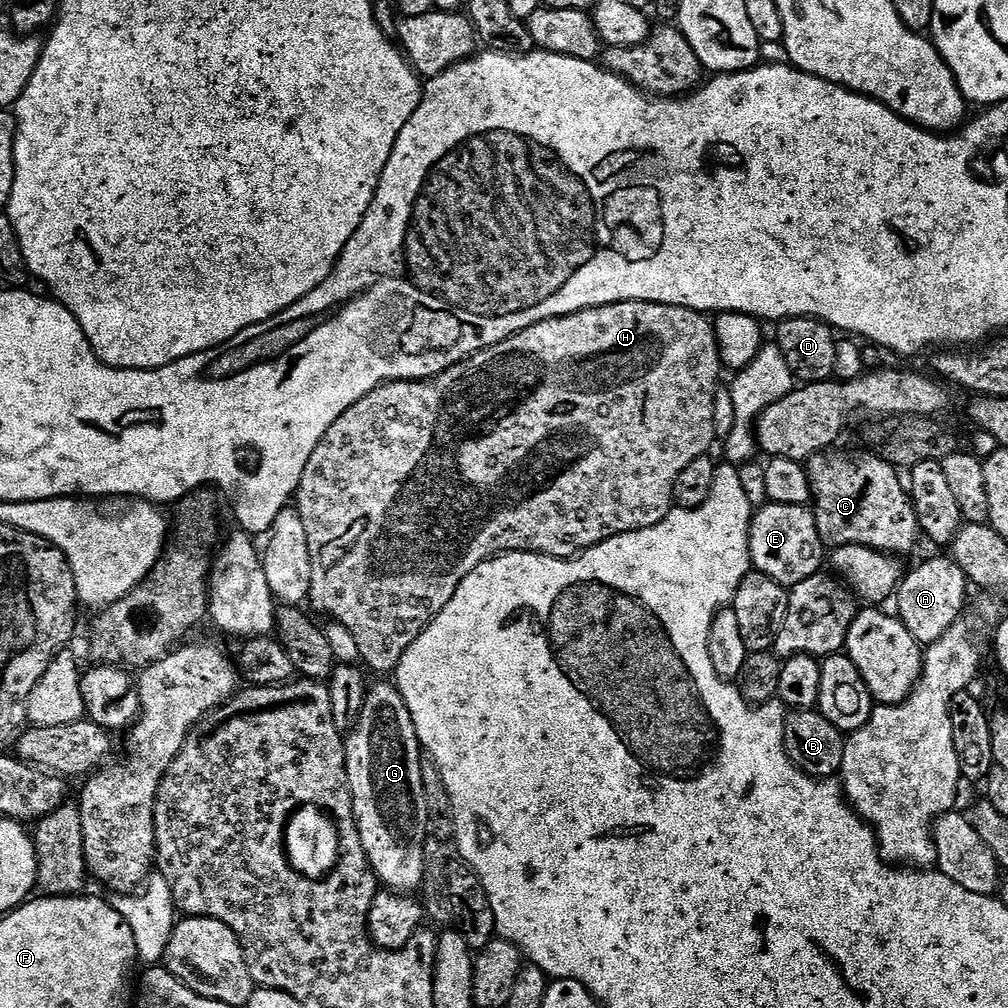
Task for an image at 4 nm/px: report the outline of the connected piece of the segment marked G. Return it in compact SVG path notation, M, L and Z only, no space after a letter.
M395 683L372 684L366 694L366 700L362 706L362 714L358 722L352 727L351 732L347 733L344 741L344 753L346 754L346 770L348 771L348 788L352 792L352 812L356 815L356 825L362 838L364 853L368 856L368 864L372 867L377 881L389 892L399 892L401 894L412 894L423 885L424 882L424 843L430 839L428 835L428 823L426 822L426 802L422 798L422 770L420 761L422 759L422 749L420 739L416 737L416 727L410 718L410 710L402 698L399 688Z

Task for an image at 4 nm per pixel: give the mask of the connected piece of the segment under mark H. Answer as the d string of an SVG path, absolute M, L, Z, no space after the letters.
M627 300L617 304L607 304L601 308L587 308L569 316L551 316L549 320L538 322L486 350L475 352L473 356L467 356L462 362L450 366L442 374L431 376L429 380L394 380L391 384L381 384L370 394L366 394L366 398L354 402L354 406L350 406L350 410L346 410L346 414L342 414L342 418L338 418L338 422L334 422L334 426L330 426L330 430L326 430L326 434L320 439L318 446L314 446L314 454L310 454L310 462L306 462L306 471L302 473L302 482L294 497L294 509L300 515L309 544L310 586L308 600L310 605L312 604L311 611L313 613L325 612L326 615L332 616L328 618L344 626L350 634L354 634L360 647L360 659L365 665L368 663L376 672L392 674L395 673L398 662L402 662L402 654L406 654L408 647L420 637L422 630L426 630L428 623L438 614L442 614L442 610L446 610L446 602L450 602L450 598L454 598L458 586L482 562L491 560L494 556L503 556L506 552L540 552L544 556L566 560L615 536L621 536L634 530L646 530L650 526L658 526L658 522L666 519L674 507L672 491L674 490L674 482L678 482L678 474L682 474L682 470L686 470L686 466L690 466L690 462L694 462L694 458L709 455L713 451L711 449L712 443L717 443L718 439L713 425L713 411L715 390L720 380L718 379L720 372L722 373L722 365L720 351L716 347L714 324L705 313L695 312L692 308L683 308L682 306L655 304L652 300Z

